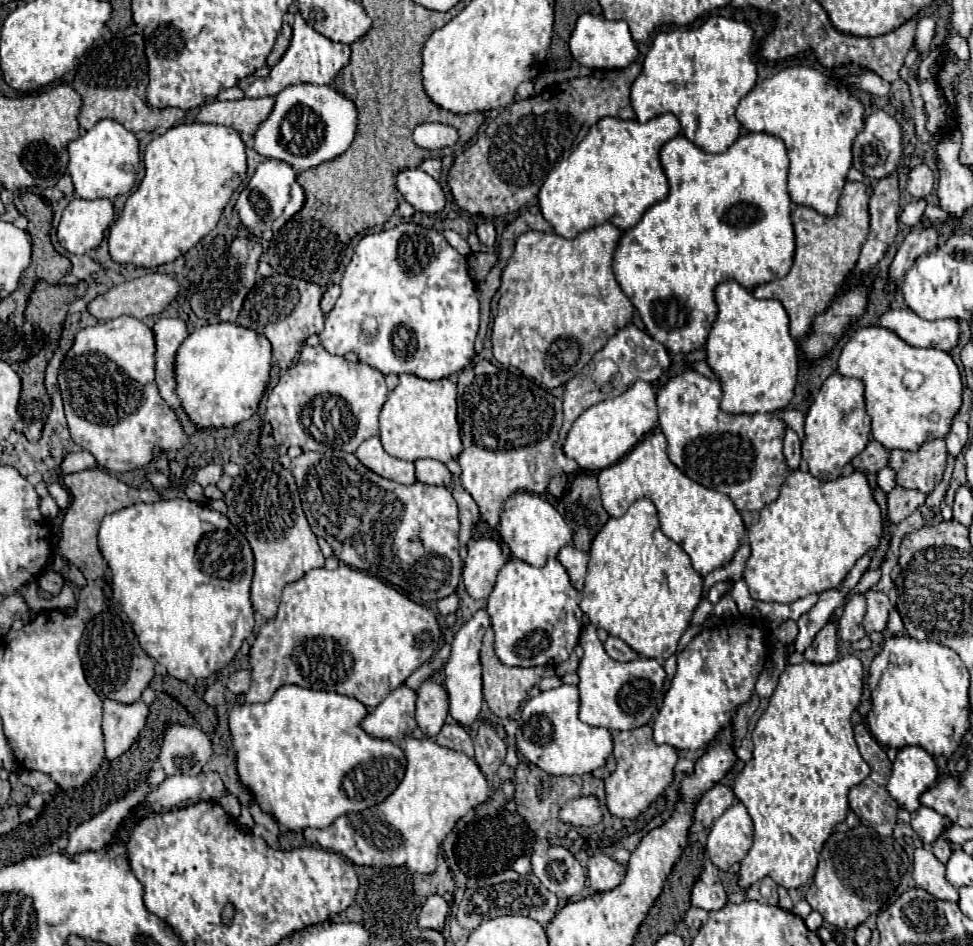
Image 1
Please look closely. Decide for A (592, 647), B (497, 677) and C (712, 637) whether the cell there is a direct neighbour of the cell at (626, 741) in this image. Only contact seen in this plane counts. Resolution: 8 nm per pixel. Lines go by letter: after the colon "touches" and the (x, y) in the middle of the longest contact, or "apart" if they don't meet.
A: touches (630, 729)
B: apart
C: touches (661, 744)

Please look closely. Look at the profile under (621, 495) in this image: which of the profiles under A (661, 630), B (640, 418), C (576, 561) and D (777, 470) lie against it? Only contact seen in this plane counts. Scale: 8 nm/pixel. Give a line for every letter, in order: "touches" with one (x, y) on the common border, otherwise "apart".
A: touches (662, 531)
B: touches (627, 452)
C: apart
D: touches (691, 478)

